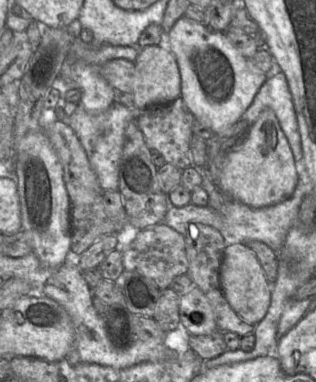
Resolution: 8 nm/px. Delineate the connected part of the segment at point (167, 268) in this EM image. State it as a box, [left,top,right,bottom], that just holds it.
[122,221,189,289]

